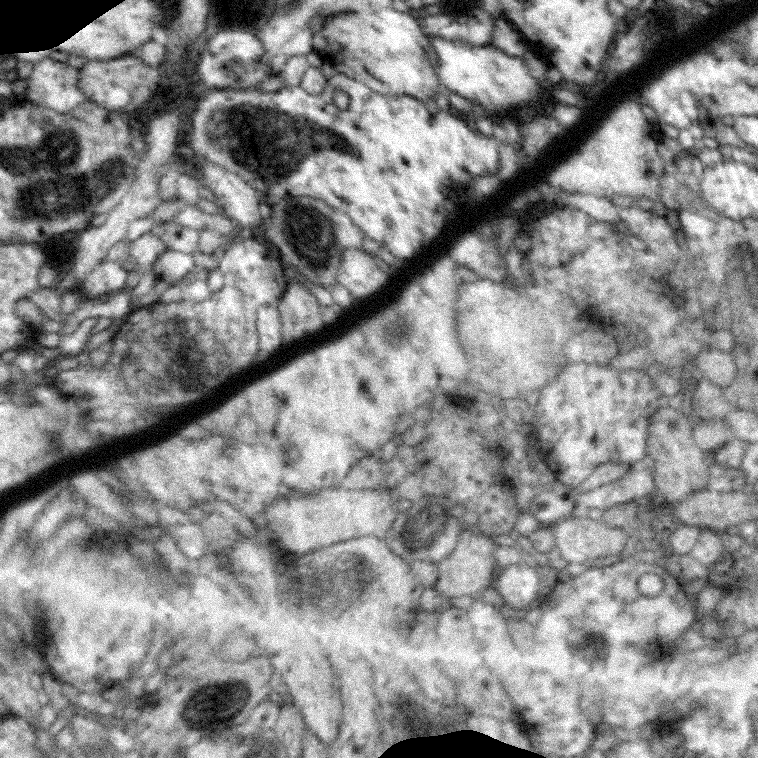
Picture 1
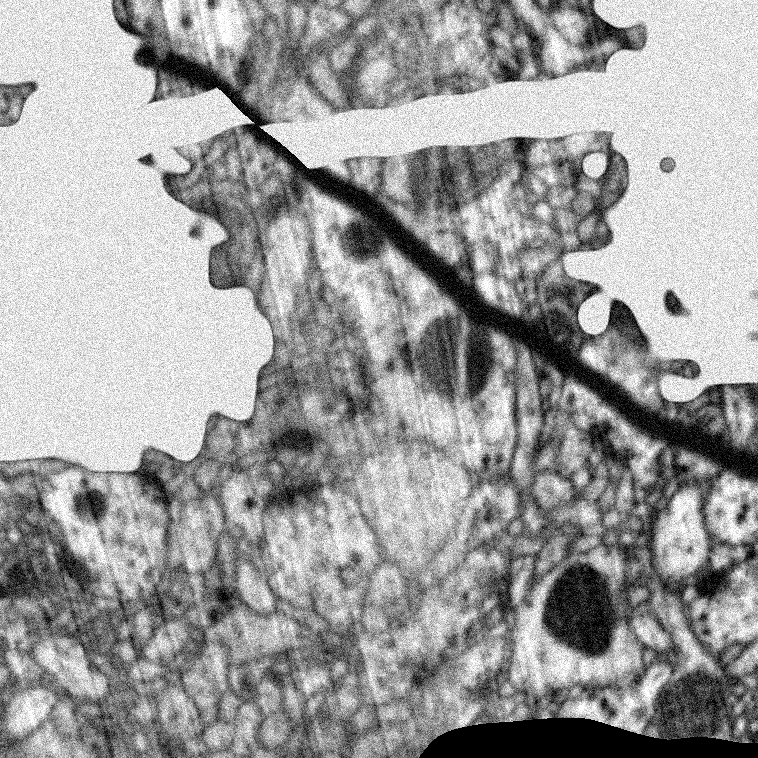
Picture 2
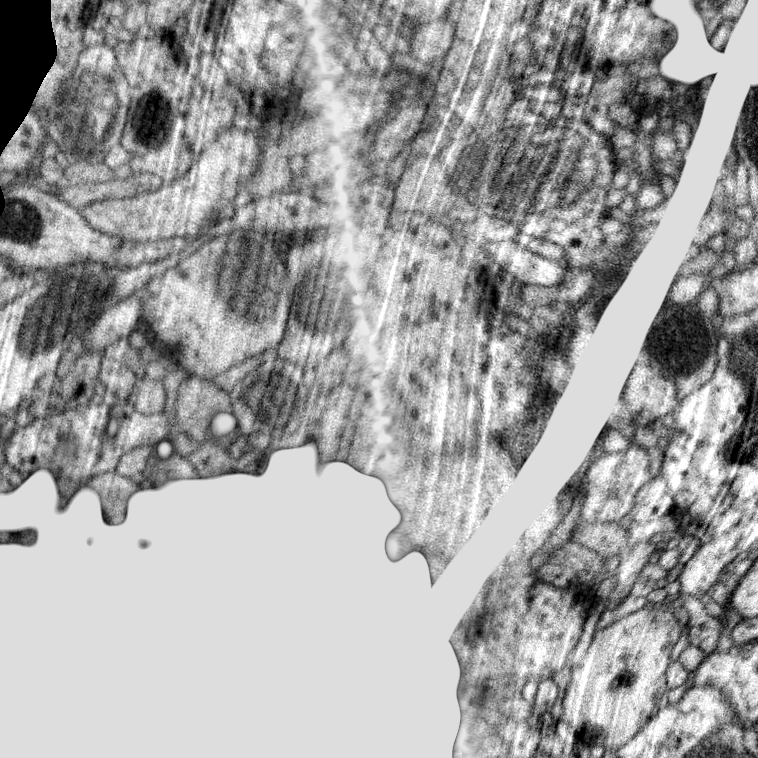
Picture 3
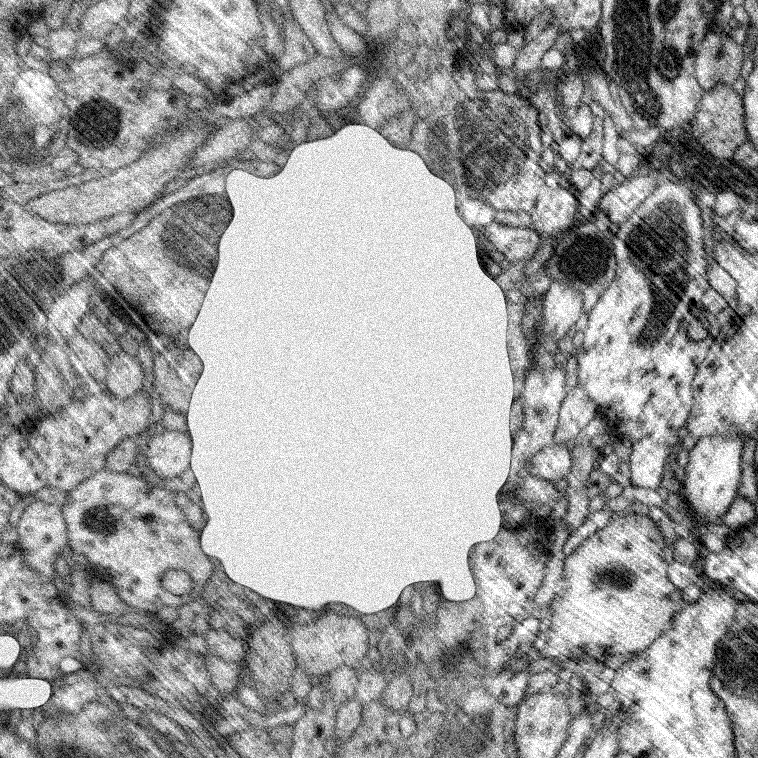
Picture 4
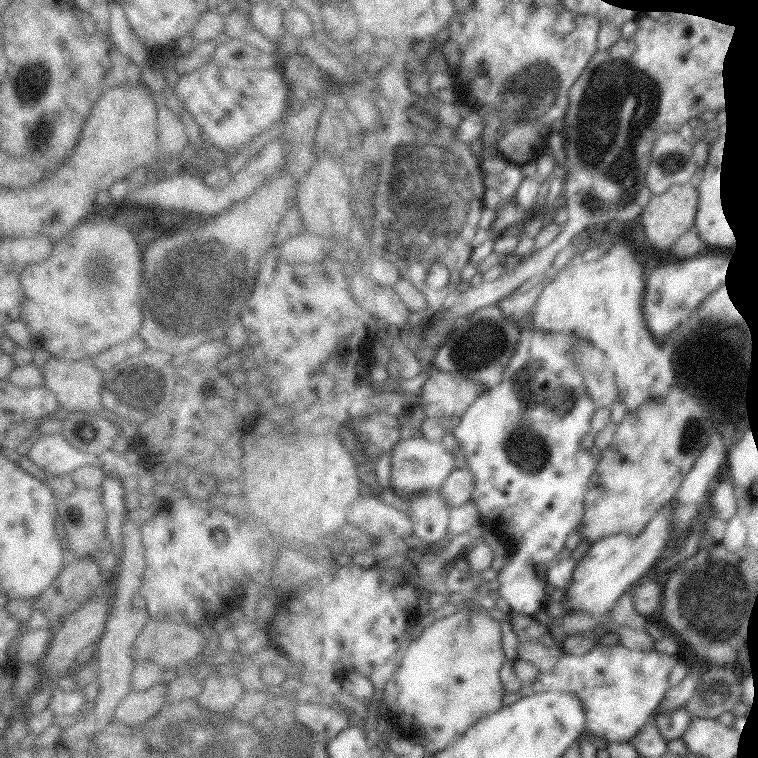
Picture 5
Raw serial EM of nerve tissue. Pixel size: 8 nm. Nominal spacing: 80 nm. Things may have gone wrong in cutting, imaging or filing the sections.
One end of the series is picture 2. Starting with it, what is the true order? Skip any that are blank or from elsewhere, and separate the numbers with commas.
2, 1, 4, 3, 5

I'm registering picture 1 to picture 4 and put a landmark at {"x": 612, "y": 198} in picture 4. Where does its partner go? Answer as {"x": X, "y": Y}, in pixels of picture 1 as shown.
{"x": 225, "y": 198}

